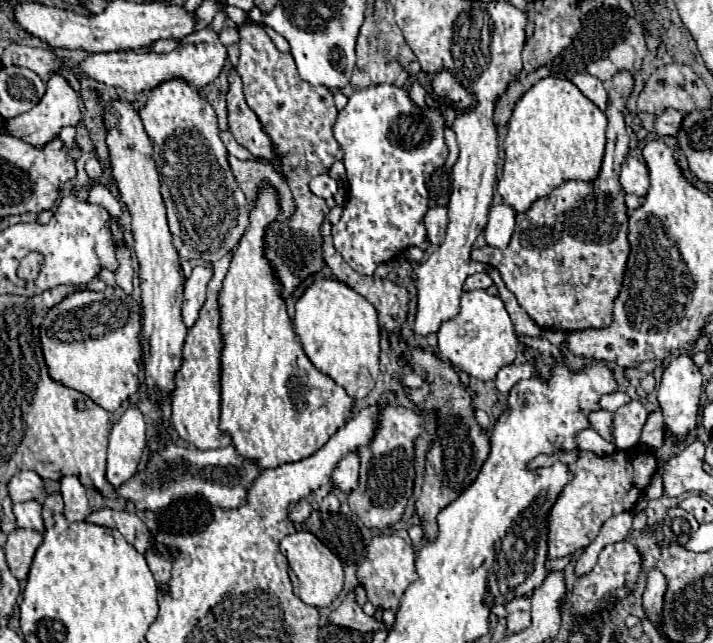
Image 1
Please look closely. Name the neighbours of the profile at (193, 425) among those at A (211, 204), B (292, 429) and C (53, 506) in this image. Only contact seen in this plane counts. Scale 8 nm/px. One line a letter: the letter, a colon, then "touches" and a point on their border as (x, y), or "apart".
A: touches (219, 258)
B: touches (221, 353)
C: apart

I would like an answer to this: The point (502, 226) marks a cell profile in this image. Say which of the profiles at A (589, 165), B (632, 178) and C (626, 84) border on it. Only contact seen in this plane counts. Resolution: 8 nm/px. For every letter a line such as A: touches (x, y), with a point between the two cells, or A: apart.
A: touches (511, 207)
B: apart
C: touches (510, 237)

